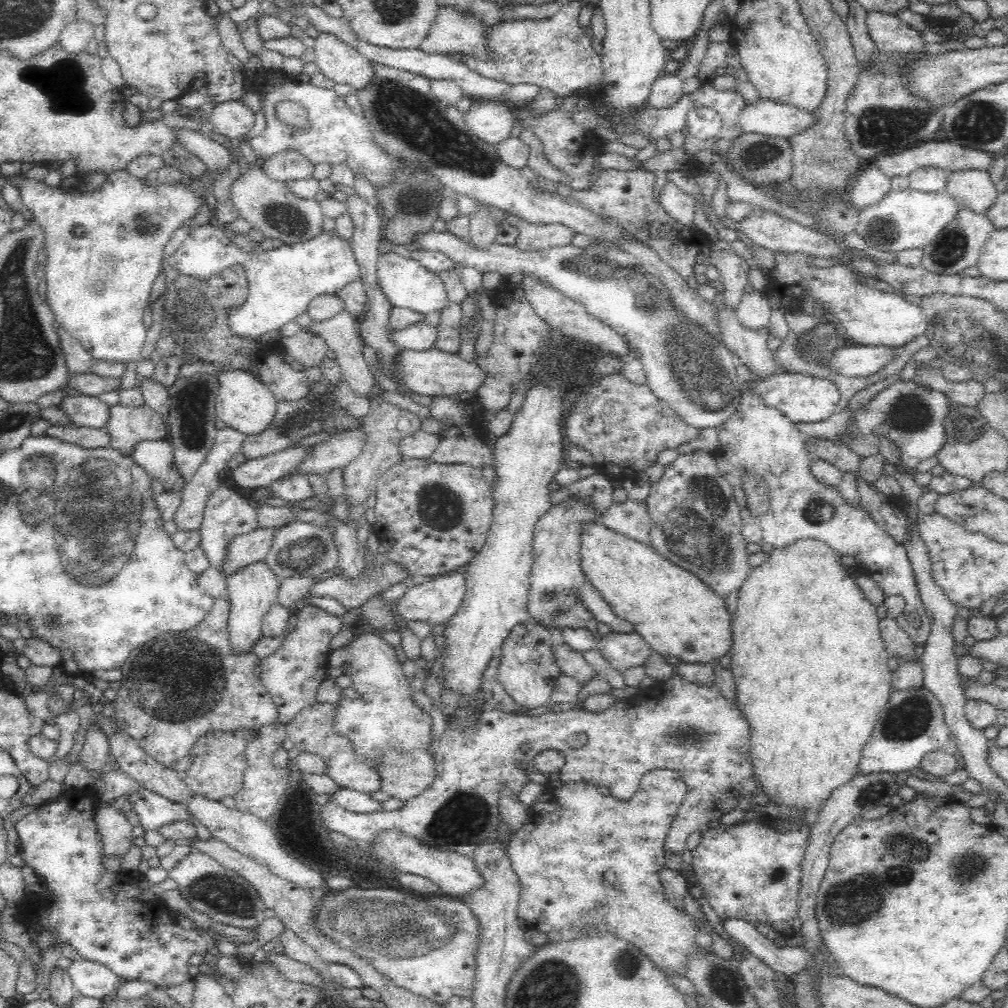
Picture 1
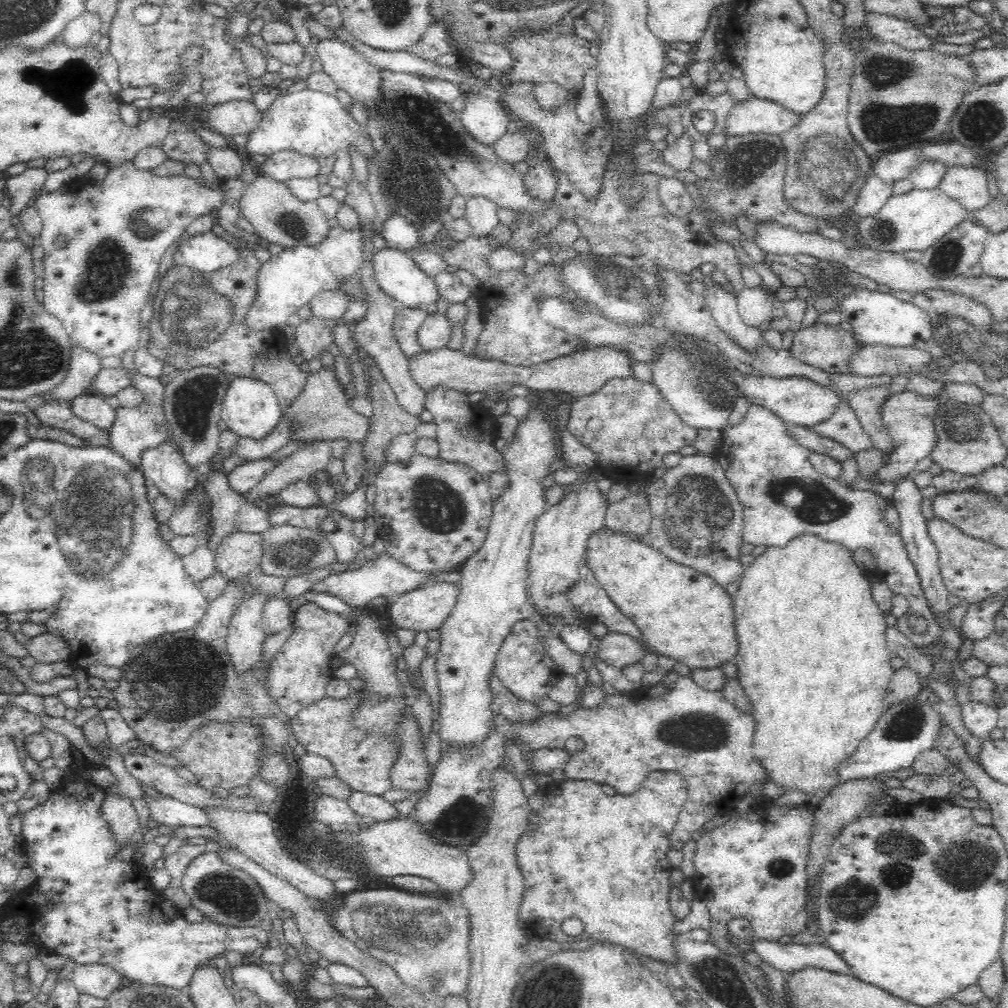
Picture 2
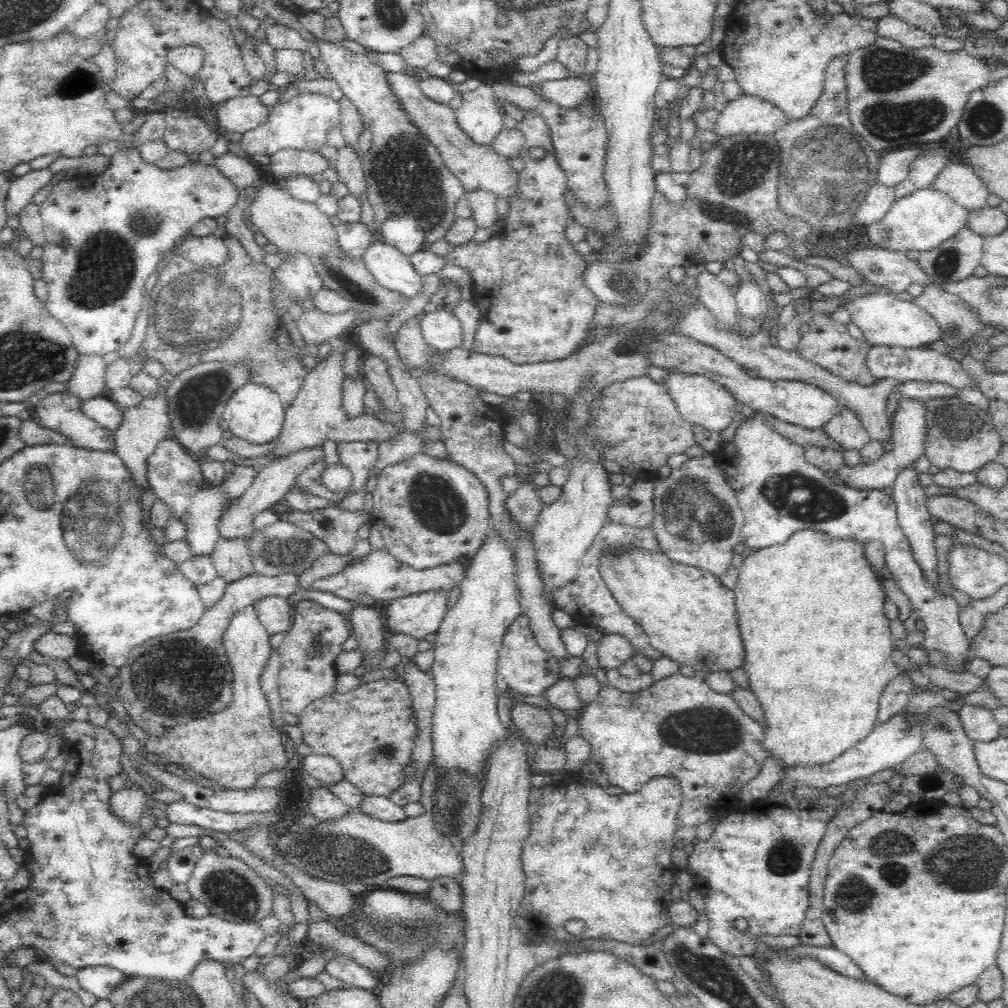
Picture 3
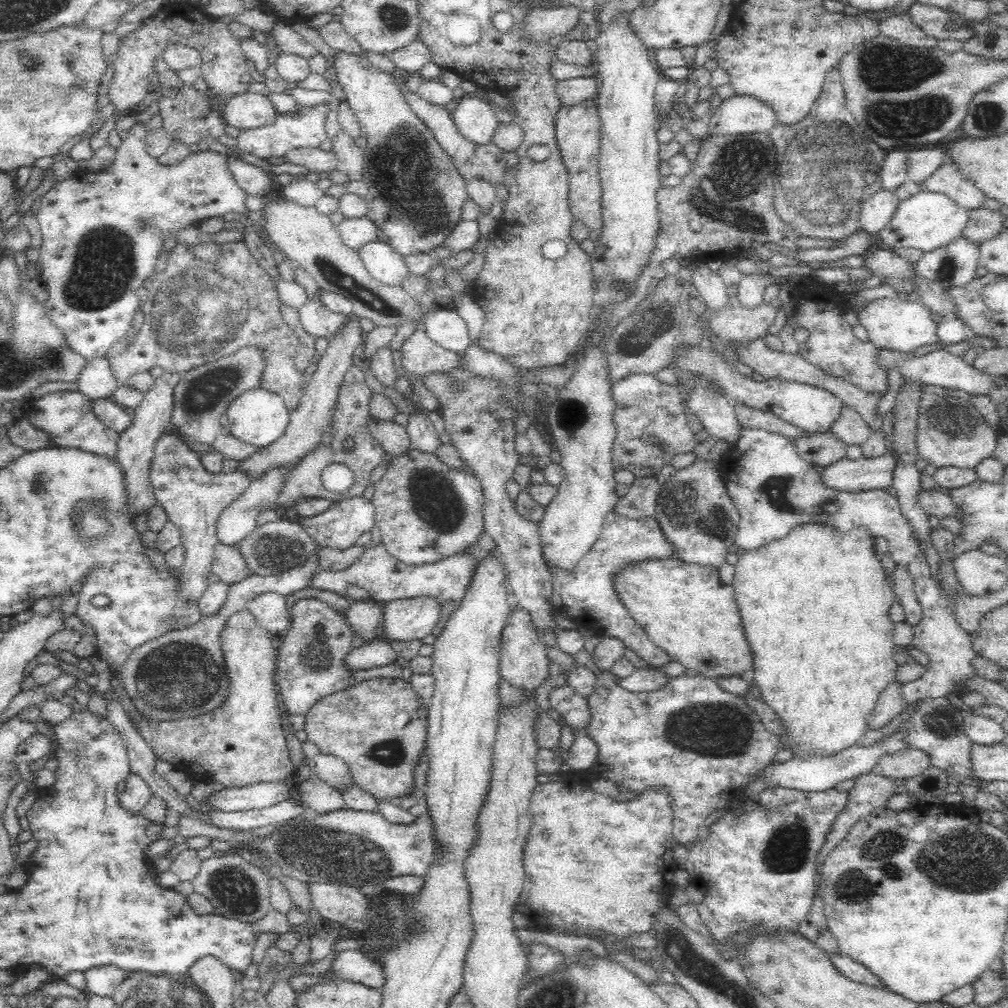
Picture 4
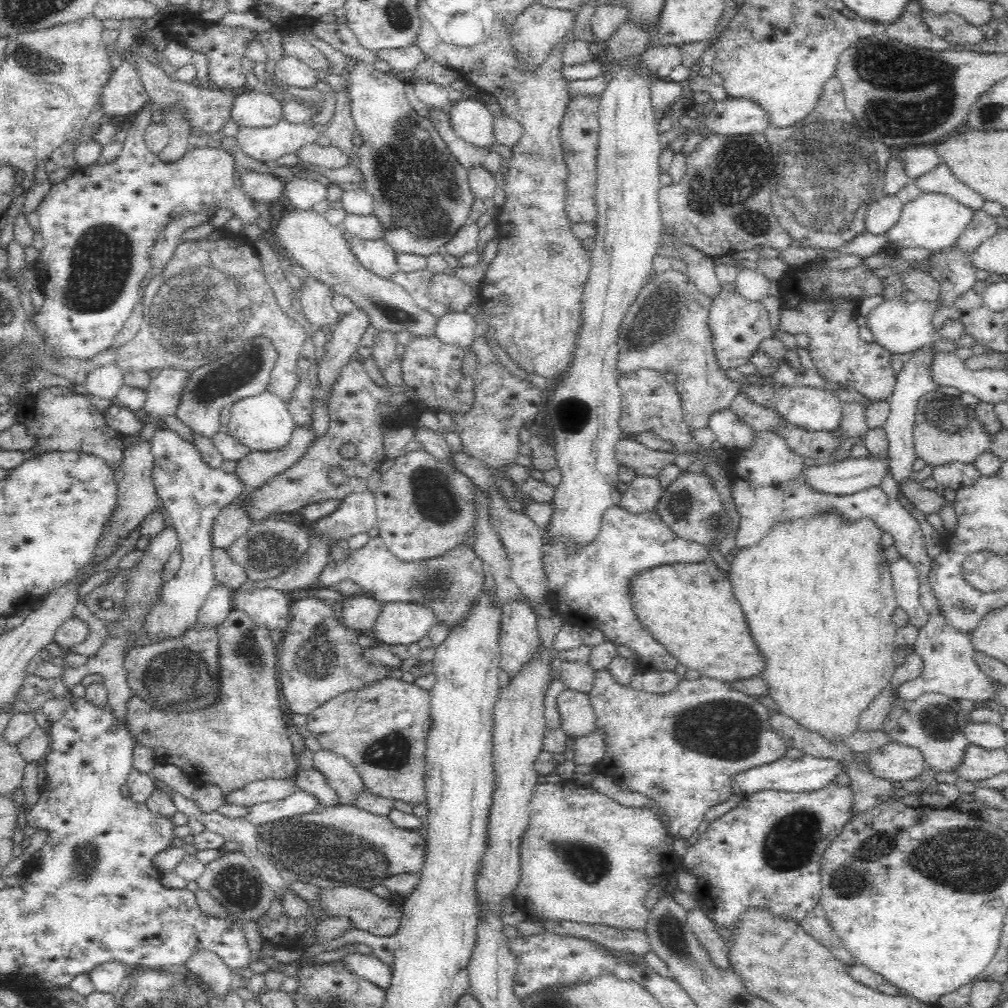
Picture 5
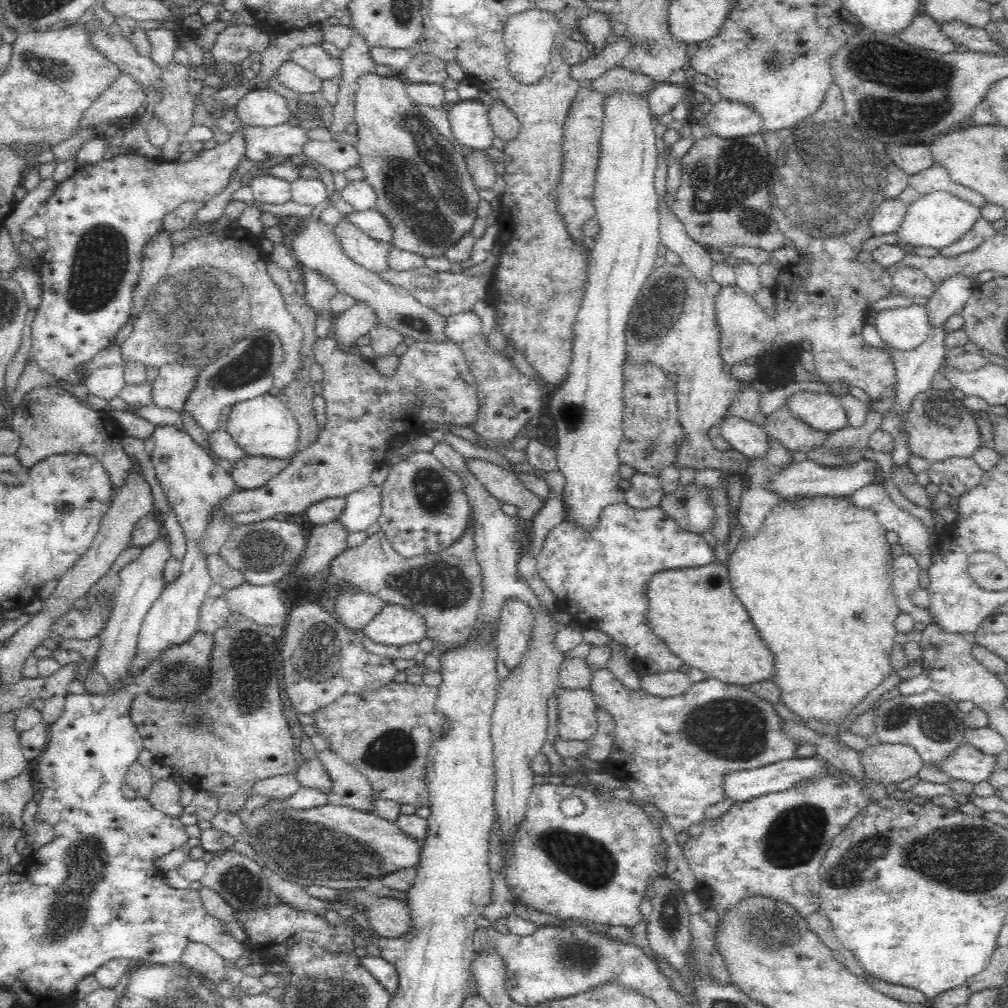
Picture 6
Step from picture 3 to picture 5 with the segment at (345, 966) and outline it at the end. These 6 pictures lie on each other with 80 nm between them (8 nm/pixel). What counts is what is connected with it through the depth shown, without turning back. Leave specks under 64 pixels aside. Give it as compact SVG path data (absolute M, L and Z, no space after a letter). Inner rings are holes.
M360 953L347 954L341 959L347 965L347 970L355 976L368 980L371 984L386 991L390 987L390 968L374 956L365 956Z

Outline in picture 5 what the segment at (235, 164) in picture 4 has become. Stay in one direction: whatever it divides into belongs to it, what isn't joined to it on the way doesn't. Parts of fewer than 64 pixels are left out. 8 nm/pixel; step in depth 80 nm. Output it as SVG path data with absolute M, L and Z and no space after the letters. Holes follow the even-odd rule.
M249 168L240 172L240 186L245 194L253 200L268 203L283 202L283 190L285 183L274 176L258 173Z

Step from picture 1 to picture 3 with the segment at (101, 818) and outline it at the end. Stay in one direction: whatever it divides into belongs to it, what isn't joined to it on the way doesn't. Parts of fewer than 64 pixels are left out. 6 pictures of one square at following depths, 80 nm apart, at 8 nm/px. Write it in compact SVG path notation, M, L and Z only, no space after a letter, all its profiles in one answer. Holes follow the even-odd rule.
M138 785L131 789L120 789L110 796L110 811L124 823L135 825L142 818L142 806L146 802L144 790Z

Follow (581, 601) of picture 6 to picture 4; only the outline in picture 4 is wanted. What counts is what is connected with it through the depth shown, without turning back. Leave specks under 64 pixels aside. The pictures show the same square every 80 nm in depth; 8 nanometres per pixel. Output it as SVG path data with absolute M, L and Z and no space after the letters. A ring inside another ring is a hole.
M610 512L596 542L581 558L573 570L557 569L551 566L553 593L551 603L555 611L574 620L582 620L582 628L602 628L604 634L622 640L625 648L636 653L652 668L670 662L671 658L658 645L655 645L647 632L633 619L622 604L613 584L613 576L635 563L648 559L678 559L676 545L670 544L655 517L634 520Z

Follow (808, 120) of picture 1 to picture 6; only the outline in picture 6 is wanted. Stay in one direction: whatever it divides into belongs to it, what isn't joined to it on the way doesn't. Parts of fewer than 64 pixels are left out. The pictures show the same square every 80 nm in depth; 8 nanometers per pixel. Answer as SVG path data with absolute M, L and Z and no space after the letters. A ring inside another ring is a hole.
M727 99L713 104L712 110L701 121L710 132L720 138L736 138L758 134L762 128L759 112L744 103Z

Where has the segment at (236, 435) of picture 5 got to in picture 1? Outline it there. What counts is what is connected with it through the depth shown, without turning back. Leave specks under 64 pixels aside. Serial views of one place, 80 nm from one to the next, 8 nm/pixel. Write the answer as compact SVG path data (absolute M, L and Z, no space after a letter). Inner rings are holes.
M220 370L216 373L216 398L214 398L214 410L217 418L223 423L237 430L237 433L256 435L266 429L276 412L274 395L264 383L260 383L249 372L241 370Z

